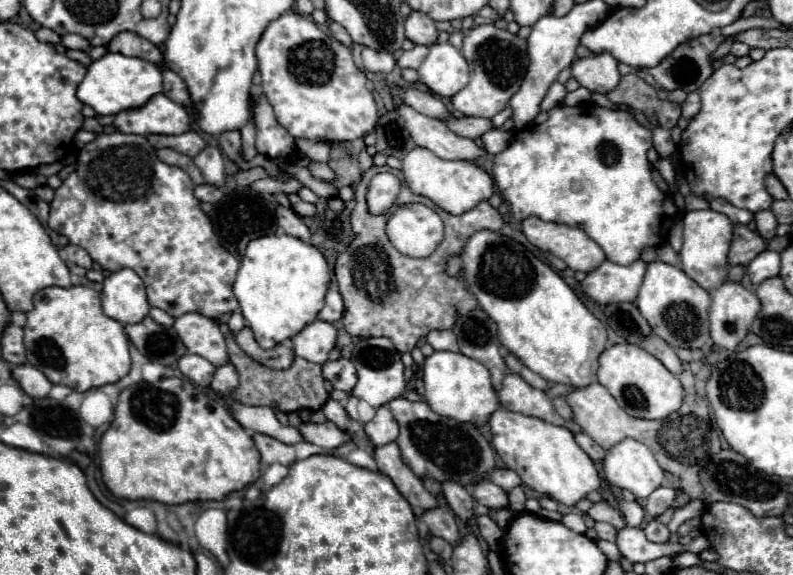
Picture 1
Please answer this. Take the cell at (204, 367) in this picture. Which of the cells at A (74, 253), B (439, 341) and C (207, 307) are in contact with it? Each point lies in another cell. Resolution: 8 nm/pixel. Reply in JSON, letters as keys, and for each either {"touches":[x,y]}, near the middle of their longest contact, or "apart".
{"A":"apart","B":"apart","C":"apart"}

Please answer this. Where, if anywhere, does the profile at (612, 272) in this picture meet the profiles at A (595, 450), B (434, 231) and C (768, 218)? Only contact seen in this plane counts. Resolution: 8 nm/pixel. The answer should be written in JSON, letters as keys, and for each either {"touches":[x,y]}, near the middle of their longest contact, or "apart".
{"A":"apart","B":"apart","C":"apart"}

